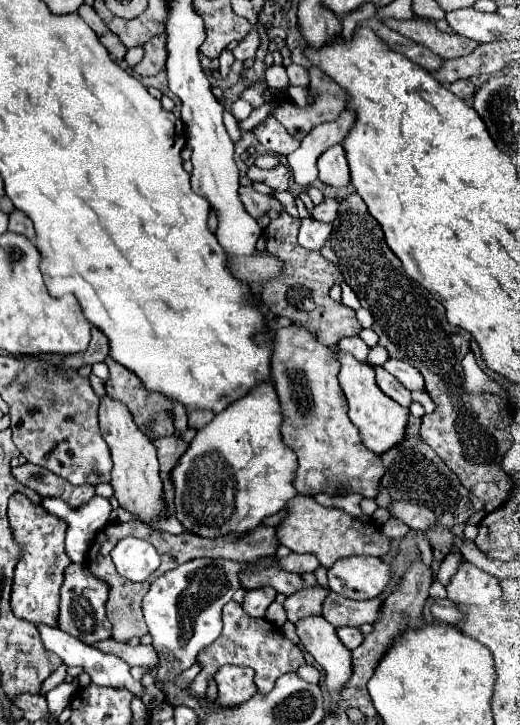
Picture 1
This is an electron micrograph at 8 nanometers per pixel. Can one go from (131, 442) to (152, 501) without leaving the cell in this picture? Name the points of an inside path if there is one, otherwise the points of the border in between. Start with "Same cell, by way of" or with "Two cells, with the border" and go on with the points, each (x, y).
Same cell, by way of (147, 496)

